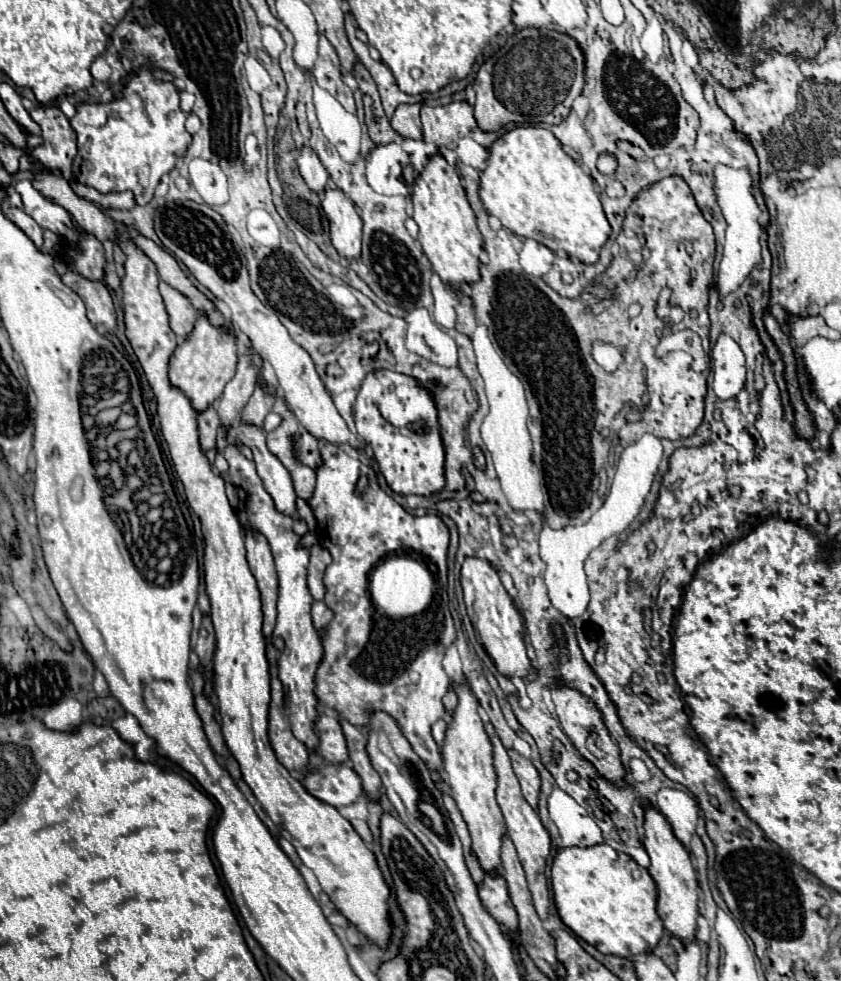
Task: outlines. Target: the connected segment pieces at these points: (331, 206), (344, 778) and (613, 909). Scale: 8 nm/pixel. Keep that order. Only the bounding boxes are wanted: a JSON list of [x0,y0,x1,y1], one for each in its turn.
[[322,187,362,259],[302,765,364,807],[550,843,664,957]]

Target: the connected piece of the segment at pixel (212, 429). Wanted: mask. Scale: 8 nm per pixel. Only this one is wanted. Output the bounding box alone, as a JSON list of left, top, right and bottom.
[198,405,222,451]

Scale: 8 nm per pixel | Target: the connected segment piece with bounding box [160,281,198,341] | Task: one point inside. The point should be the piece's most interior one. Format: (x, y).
(182, 315)

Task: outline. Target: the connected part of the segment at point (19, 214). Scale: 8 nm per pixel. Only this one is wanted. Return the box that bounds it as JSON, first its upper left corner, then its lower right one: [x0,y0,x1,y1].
[4,207,42,249]

